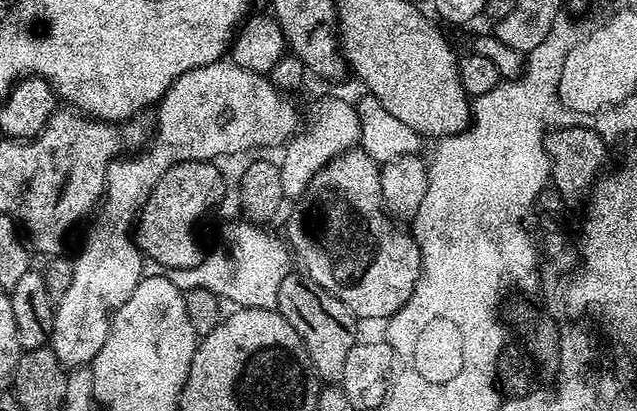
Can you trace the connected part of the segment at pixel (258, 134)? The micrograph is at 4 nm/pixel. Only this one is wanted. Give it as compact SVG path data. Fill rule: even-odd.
M220 61L186 71L157 104L155 134L151 142L138 153L131 153L128 159L117 157L107 164L107 188L103 190L101 206L94 216L95 224L87 231L87 244L79 256L74 256L73 285L69 293L58 300L55 309L55 324L49 344L64 367L74 369L90 364L101 353L105 337L109 337L111 316L137 289L140 279L144 278L143 263L145 256L135 245L132 235L137 213L142 211L147 199L153 193L157 181L173 165L189 161L219 161L222 155L239 155L254 147L279 147L294 140L299 127L299 111L286 99L284 92L271 82L266 74L249 69L241 69L236 63Z

